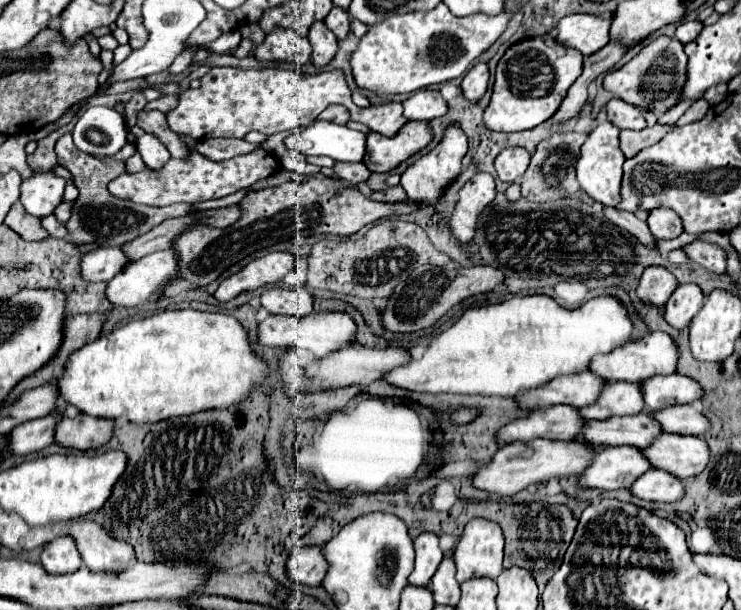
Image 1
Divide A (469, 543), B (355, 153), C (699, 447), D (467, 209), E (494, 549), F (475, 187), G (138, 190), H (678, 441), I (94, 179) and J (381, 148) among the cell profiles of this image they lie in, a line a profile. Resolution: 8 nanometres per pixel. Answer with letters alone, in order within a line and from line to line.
A E
B
C H
D F
G
I
J

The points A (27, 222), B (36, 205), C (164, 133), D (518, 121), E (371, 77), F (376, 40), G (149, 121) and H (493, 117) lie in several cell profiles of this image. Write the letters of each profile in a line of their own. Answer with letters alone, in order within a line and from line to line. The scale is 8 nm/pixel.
A
B
C G
D H
E F

